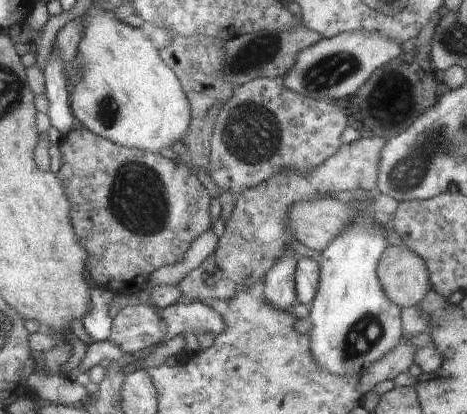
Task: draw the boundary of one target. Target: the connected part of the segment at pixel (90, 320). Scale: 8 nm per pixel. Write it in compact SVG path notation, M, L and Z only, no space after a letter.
M99 285L93 286L89 291L89 307L81 318L89 342L102 342L108 339L112 326L109 309L114 296L106 287Z

